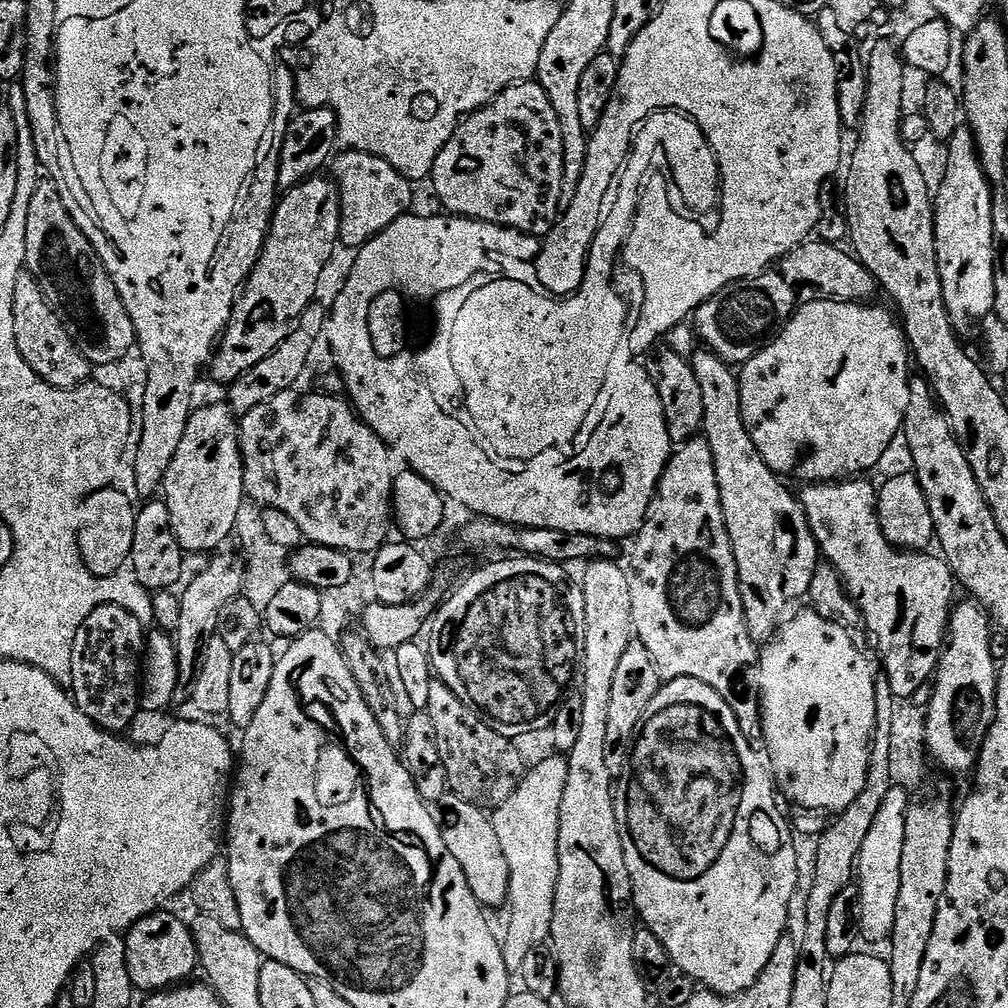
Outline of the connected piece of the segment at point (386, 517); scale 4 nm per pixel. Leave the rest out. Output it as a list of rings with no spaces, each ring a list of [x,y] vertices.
[[[296,390],[283,392],[243,413],[240,452],[244,455],[247,499],[290,515],[301,527],[305,541],[349,554],[375,554],[387,543],[388,530],[392,528],[395,475],[391,451],[384,440],[370,430],[368,423],[357,416],[347,399],[312,392],[300,400],[298,393]]]

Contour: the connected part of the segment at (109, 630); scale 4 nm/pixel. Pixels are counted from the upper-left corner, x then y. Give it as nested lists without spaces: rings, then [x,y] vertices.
[[[103,605],[78,630],[72,655],[71,695],[76,705],[99,728],[113,734],[123,733],[141,710],[142,657],[146,651],[146,628],[134,614],[117,605]]]

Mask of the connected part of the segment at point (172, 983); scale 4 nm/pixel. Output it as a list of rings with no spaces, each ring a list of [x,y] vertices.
[[[168,911],[151,912],[126,933],[126,970],[130,970],[130,982],[137,993],[151,994],[175,988],[191,981],[192,971],[197,971],[200,960],[196,952],[193,929]]]

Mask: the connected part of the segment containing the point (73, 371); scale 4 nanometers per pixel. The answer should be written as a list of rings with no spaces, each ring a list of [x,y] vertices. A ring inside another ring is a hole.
[[[31,274],[20,275],[18,286],[14,286],[14,334],[18,338],[18,350],[22,358],[26,358],[30,370],[34,370],[34,374],[38,374],[50,386],[78,388],[89,383],[90,365],[69,329],[68,332],[64,329],[59,315],[61,313],[40,289],[40,283]]]

